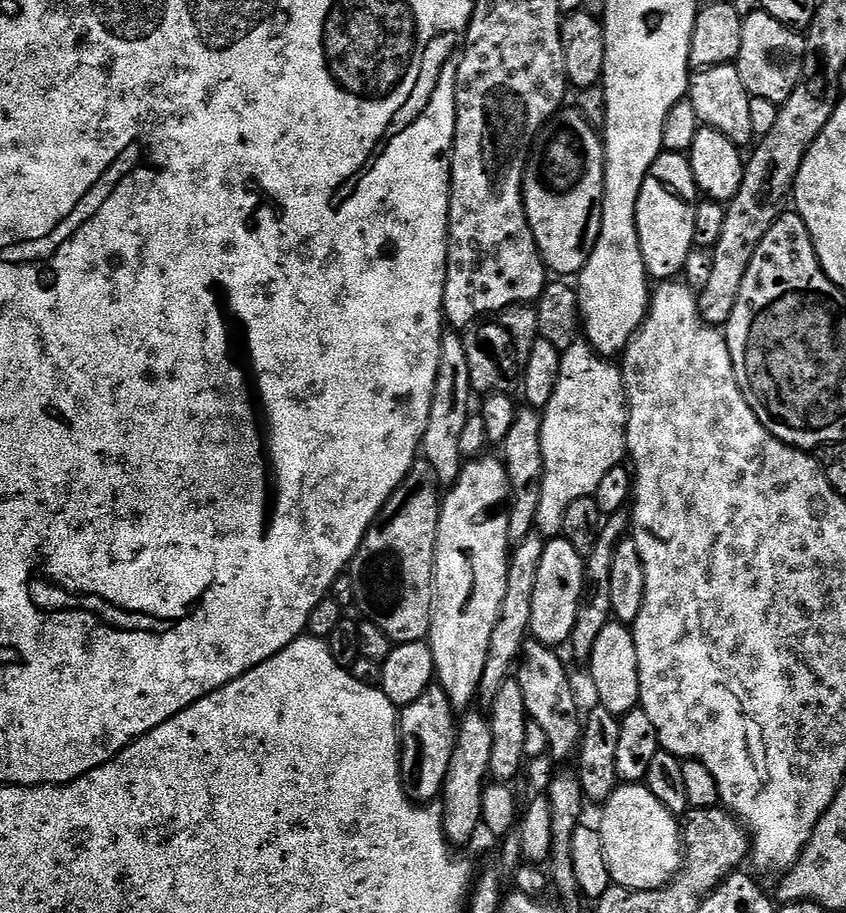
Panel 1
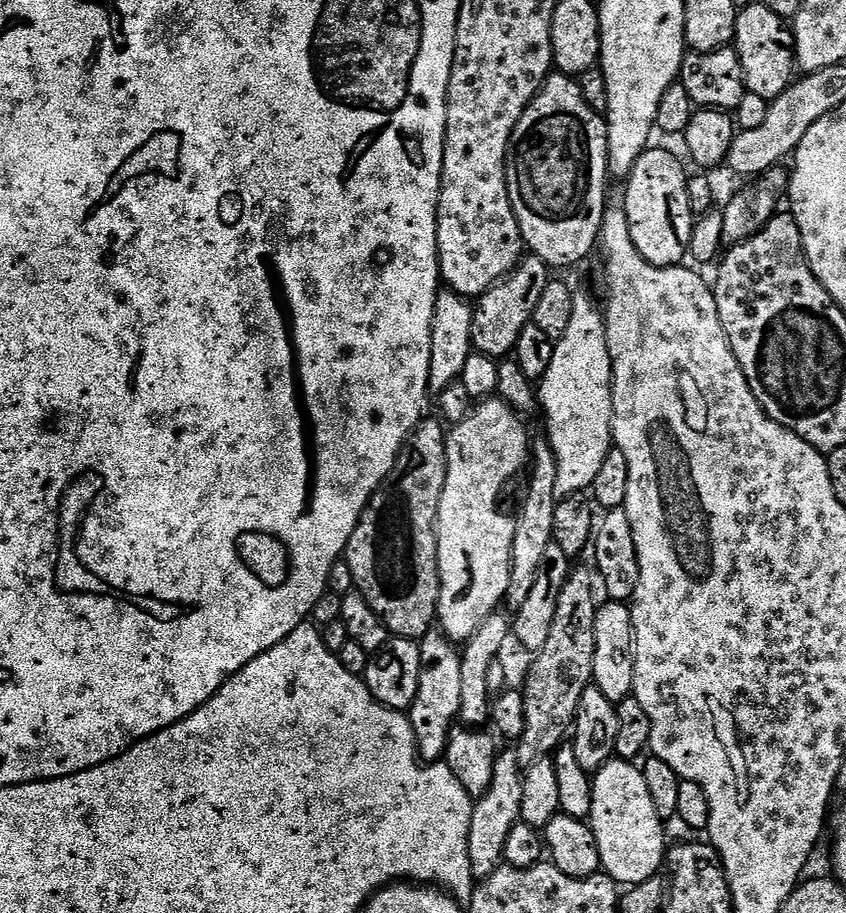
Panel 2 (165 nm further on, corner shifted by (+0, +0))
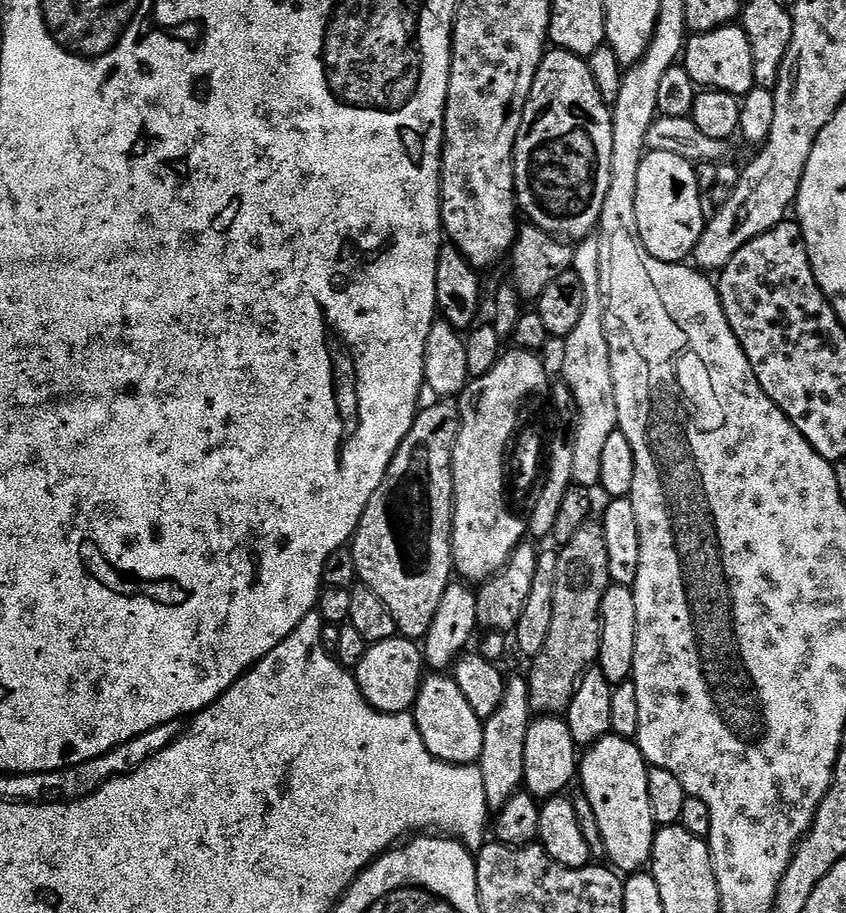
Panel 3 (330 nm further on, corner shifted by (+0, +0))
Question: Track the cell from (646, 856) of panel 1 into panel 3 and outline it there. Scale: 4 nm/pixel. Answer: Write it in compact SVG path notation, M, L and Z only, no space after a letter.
M615 734L597 740L585 752L578 764L578 780L584 783L583 795L594 806L594 818L598 818L598 830L606 842L607 863L624 874L639 872L651 861L658 827L650 810L649 765L638 745Z

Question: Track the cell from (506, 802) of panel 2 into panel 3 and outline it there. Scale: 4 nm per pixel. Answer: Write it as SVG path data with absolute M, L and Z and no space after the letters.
M523 675L510 676L505 681L501 705L484 723L482 754L478 761L478 766L482 770L482 782L485 783L488 809L491 813L498 813L524 783L525 738L529 734L533 716L529 704L527 679Z

